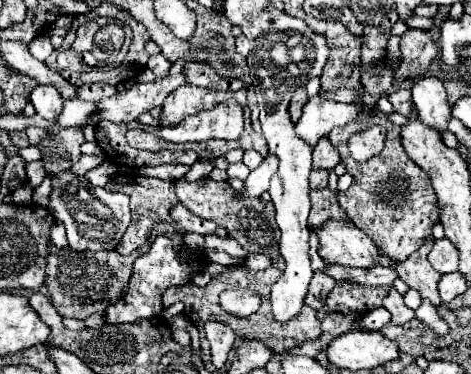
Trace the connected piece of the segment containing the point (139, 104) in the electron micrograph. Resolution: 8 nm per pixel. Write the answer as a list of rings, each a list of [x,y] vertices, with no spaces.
[[[177,72],[169,78],[135,84],[131,90],[125,90],[117,96],[111,96],[99,104],[97,122],[111,120],[111,122],[135,122],[141,114],[149,112],[155,106],[163,106],[167,94],[177,90],[179,86],[187,84],[185,74]]]

